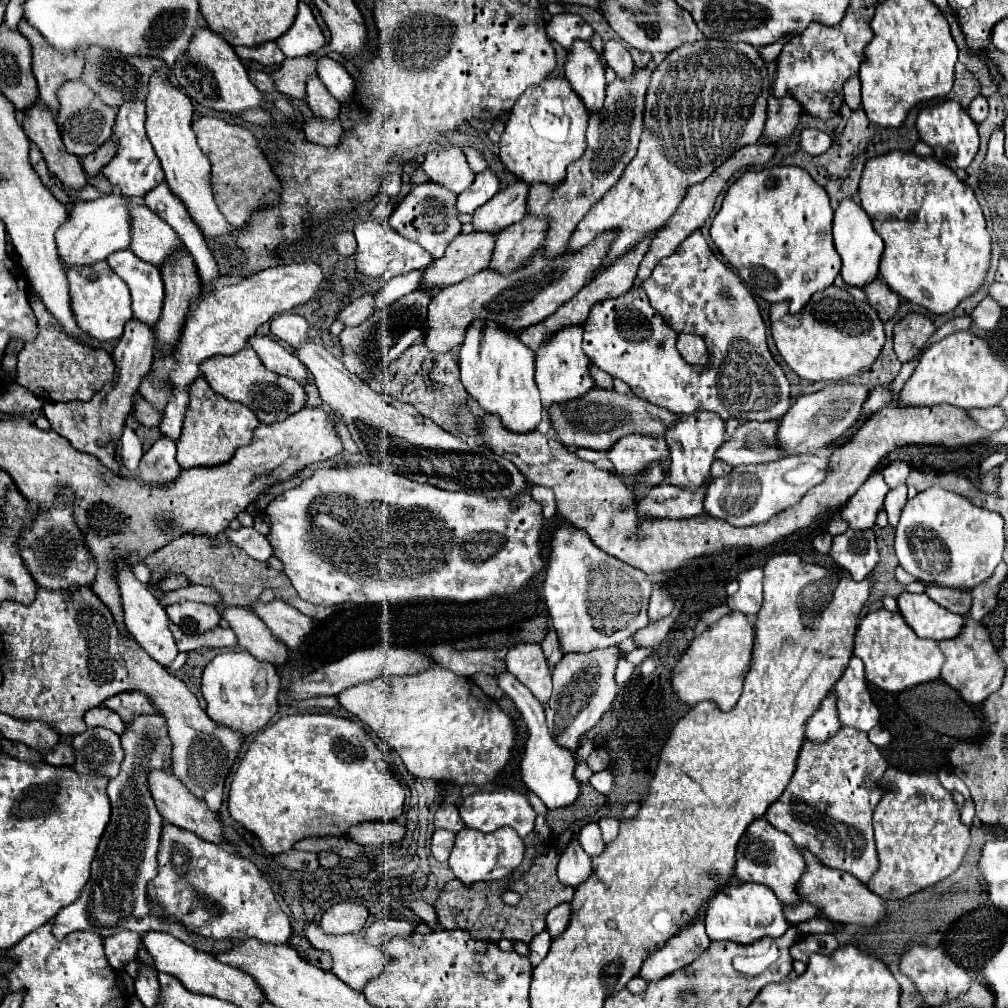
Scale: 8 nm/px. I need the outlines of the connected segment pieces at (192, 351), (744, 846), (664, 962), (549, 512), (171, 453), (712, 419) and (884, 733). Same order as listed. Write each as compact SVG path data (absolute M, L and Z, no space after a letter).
M310 260L280 264L252 276L218 276L218 280L214 280L214 288L210 288L210 292L202 288L198 300L190 304L186 330L182 330L182 340L178 340L178 344L182 344L182 348L178 348L178 360L154 360L148 376L166 376L174 388L192 384L200 376L198 366L202 360L240 352L256 328L268 322L274 314L282 314L284 310L316 298L324 278L322 268Z
M766 818L754 820L738 844L738 868L736 874L742 882L762 882L772 888L784 906L800 904L804 898L798 894L798 880L806 872L806 862L790 836L778 832Z
M700 916L692 926L684 928L678 936L670 938L664 948L650 954L640 970L640 976L646 982L656 982L678 968L694 962L710 944L710 938L704 930L704 918Z
M534 484L534 486L530 486L530 494L542 506L542 516L544 518L554 518L556 516L556 500L554 500L554 494L552 494L550 488Z
M160 438L140 460L140 480L146 484L172 484L180 476L180 464L176 462L176 442Z
M696 412L688 416L678 416L678 422L668 428L666 442L672 456L672 466L668 472L668 482L676 488L696 492L696 488L702 488L708 480L712 480L710 466L714 462L716 450L724 444L724 422L714 412Z
M874 726L868 736L870 736L870 742L876 744L878 748L890 744L890 734L888 734L888 730L884 730L884 728L880 728L880 726Z

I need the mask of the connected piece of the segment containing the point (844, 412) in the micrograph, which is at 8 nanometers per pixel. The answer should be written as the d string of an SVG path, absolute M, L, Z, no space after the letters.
M834 384L818 392L800 396L778 424L778 432L776 432L778 448L782 448L782 452L788 456L814 454L818 450L828 448L856 422L866 398L868 398L868 390L858 384Z

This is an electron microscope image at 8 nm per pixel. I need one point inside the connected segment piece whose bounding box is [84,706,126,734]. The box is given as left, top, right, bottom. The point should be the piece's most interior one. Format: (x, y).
(101, 716)

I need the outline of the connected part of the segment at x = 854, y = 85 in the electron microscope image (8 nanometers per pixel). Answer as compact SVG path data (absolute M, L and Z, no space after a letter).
M852 76L844 84L844 102L850 106L850 110L860 108L860 80L858 80L858 76Z

